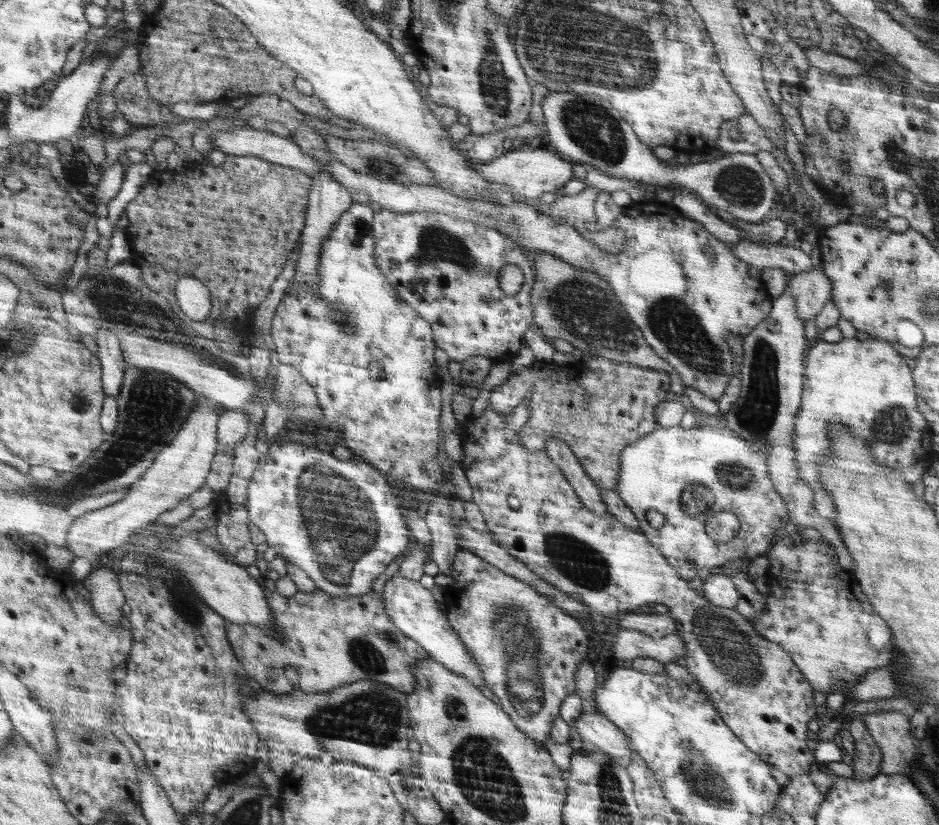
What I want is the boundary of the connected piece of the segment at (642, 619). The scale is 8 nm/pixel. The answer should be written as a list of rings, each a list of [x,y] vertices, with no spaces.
[[[639,611],[615,618],[621,629],[639,631],[656,638],[675,633],[675,624],[678,624],[678,621],[674,621],[669,614],[643,614]]]

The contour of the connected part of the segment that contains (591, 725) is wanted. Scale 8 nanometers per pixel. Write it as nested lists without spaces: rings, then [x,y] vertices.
[[[582,712],[570,726],[574,727],[587,745],[601,749],[614,760],[623,763],[632,760],[632,748],[628,744],[628,738],[602,714]]]

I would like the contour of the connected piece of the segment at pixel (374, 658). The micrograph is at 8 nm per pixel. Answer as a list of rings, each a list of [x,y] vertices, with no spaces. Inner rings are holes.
[[[317,590],[314,593],[300,593],[295,596],[284,597],[277,593],[267,595],[271,608],[275,614],[275,626],[284,636],[268,636],[262,629],[250,624],[230,624],[230,637],[234,642],[235,652],[241,662],[247,666],[249,677],[254,682],[272,694],[287,695],[292,691],[303,693],[325,693],[338,687],[361,680],[390,685],[402,692],[411,694],[418,687],[415,677],[415,665],[431,657],[426,650],[402,633],[391,620],[386,608],[386,602],[380,594],[369,593],[360,597],[329,597],[327,593]],[[268,670],[272,670],[276,677],[269,677]]]

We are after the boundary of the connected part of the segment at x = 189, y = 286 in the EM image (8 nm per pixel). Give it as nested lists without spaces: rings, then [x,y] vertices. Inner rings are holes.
[[[194,277],[182,279],[178,291],[183,311],[194,320],[204,321],[214,310],[210,287]]]

